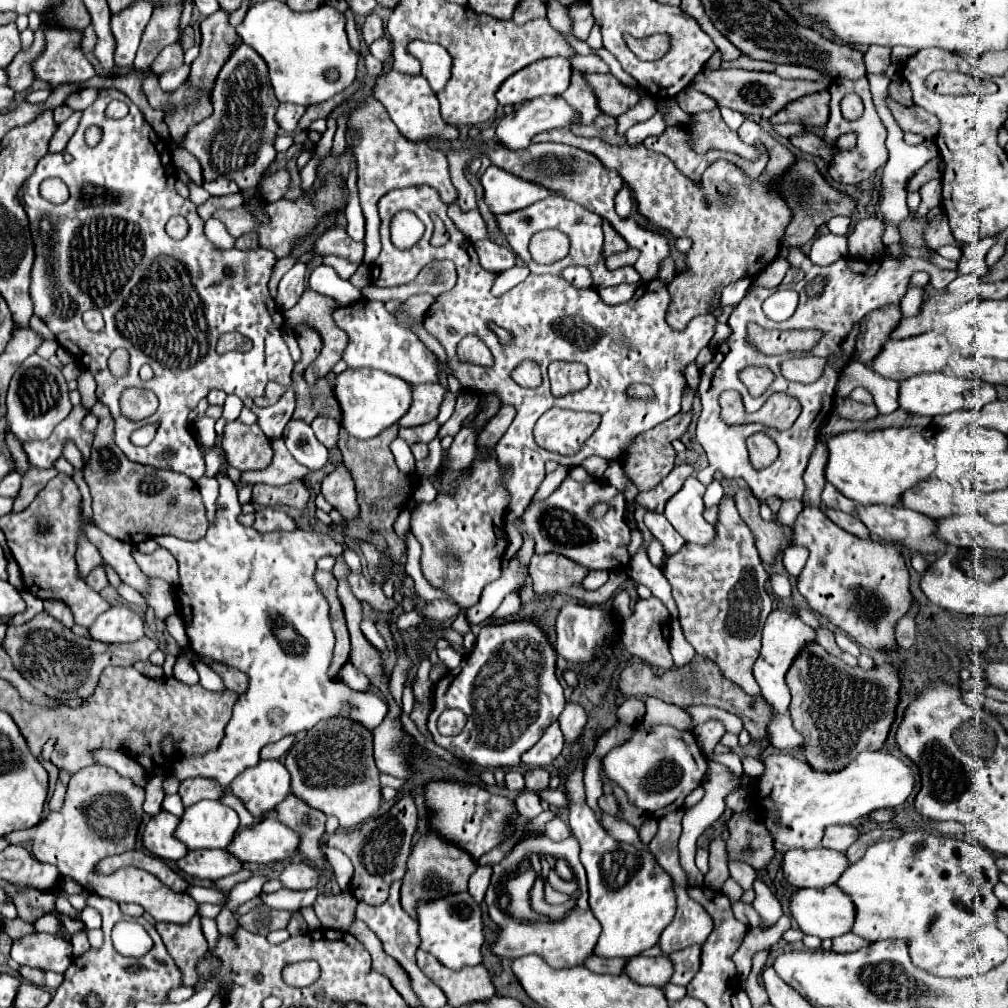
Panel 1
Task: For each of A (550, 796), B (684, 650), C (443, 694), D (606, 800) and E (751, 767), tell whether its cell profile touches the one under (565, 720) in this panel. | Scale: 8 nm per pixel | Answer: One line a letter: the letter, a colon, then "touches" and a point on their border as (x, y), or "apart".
A: apart
B: apart
C: touches (561, 711)
D: apart
E: apart

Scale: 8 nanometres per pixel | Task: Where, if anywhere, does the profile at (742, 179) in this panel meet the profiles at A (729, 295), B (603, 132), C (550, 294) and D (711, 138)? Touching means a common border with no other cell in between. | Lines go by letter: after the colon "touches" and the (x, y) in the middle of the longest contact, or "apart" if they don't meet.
A: touches (727, 285)
B: touches (589, 136)
C: touches (688, 322)
D: touches (744, 141)

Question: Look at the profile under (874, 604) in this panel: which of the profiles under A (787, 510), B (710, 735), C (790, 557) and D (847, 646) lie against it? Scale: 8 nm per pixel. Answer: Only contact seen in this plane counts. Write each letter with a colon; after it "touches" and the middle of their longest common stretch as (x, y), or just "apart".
A: touches (796, 517)
B: apart
C: touches (806, 558)
D: touches (850, 637)

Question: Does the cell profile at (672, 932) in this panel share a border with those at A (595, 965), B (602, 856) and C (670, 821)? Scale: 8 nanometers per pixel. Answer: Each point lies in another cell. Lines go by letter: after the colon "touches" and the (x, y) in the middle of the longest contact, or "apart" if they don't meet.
A: apart
B: touches (674, 914)
C: touches (678, 884)

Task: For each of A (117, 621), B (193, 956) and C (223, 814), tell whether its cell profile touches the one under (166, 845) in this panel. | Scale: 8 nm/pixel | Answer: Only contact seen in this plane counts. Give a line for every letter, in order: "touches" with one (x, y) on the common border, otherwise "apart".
A: apart
B: apart
C: touches (178, 839)

